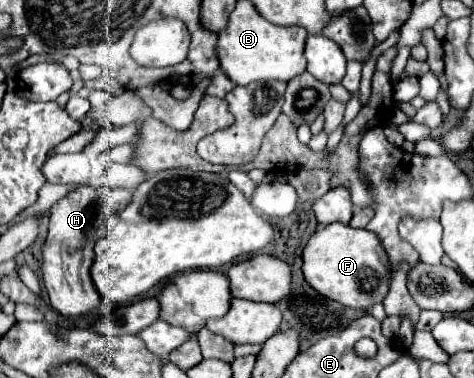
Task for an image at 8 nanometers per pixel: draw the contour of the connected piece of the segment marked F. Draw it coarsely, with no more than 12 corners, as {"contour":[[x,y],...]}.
{"contour":[[317,228],[303,276],[355,310],[383,302],[387,254],[369,230]]}

